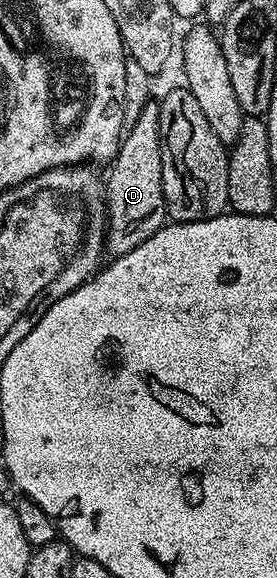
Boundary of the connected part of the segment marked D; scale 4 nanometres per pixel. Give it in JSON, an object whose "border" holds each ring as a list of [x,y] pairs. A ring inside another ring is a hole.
{"border":[[[152,102],[141,110],[137,122],[126,129],[119,141],[119,152],[110,161],[111,173],[105,176],[107,198],[107,227],[109,235],[105,245],[112,257],[124,256],[129,250],[141,246],[168,219],[167,203],[163,193],[163,139],[161,138],[161,114],[158,103]]]}

